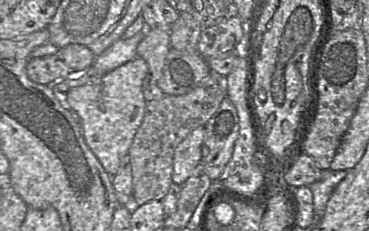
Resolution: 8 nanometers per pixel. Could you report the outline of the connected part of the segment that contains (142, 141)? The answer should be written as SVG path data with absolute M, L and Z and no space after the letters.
M210 71L202 83L183 95L164 95L161 99L146 101L143 121L138 128L128 151L132 166L132 204L141 206L152 200L161 201L172 189L173 157L178 144L194 129L205 126L227 96L227 76Z

